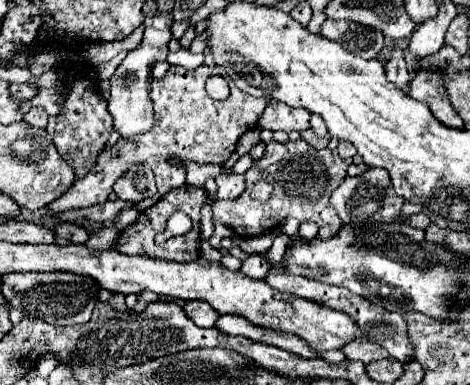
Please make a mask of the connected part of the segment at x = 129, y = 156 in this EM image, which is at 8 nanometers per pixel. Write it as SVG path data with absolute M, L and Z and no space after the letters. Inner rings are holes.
M172 65L162 79L154 79L150 83L150 97L154 101L156 127L144 135L136 135L136 139L118 139L114 147L104 149L98 155L94 171L82 179L76 179L62 197L48 205L48 209L66 211L104 203L112 193L114 181L134 165L150 165L160 195L166 195L172 187L182 187L186 183L186 163L190 161L224 165L234 153L238 139L256 127L256 121L268 105L268 99L252 97L232 85L230 97L226 101L214 101L204 89L204 77L210 77L210 67L206 65L194 71ZM172 157L178 157L182 163L170 163Z

